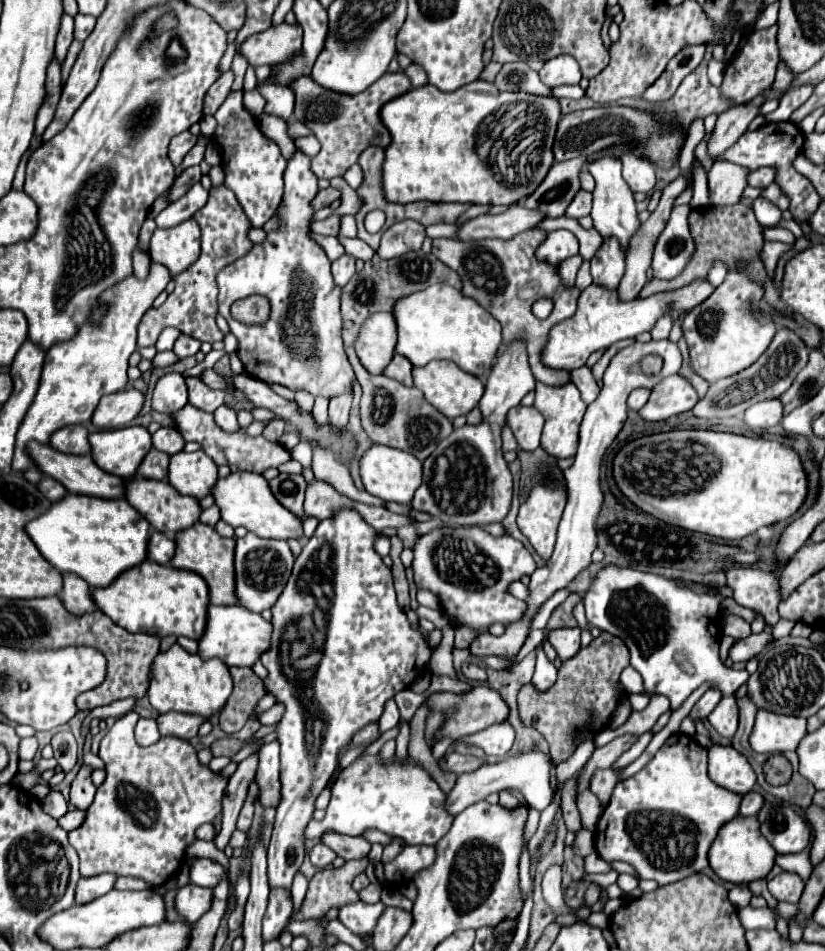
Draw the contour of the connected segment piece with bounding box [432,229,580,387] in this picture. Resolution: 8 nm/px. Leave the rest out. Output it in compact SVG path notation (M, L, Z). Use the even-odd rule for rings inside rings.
M530 229L508 241L502 239L484 239L484 241L460 241L456 237L438 237L432 239L432 253L454 269L462 279L462 293L480 303L498 323L502 325L502 339L524 339L530 355L530 369L534 377L550 387L564 385L570 381L568 371L552 371L540 363L540 351L548 339L548 331L552 325L568 319L576 311L576 301L580 295L578 287L568 287L562 283L558 275L558 265L542 263L536 259L536 249L542 239L546 239L546 231ZM540 297L548 297L554 301L554 309L548 319L540 321L532 315L532 303Z

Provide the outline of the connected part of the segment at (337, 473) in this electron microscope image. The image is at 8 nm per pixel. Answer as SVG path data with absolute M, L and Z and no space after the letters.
M310 443L312 447L312 471L314 471L314 477L324 481L324 483L330 483L332 487L336 487L340 493L348 495L350 499L354 501L360 501L360 503L366 503L366 505L384 505L382 499L376 499L374 495L366 493L366 491L358 491L352 483L352 477L348 473L348 467L336 463L336 457L332 455L332 451L320 443Z

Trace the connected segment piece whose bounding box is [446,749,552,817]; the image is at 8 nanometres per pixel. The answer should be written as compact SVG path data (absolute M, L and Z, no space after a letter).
M534 749L530 753L520 753L516 757L506 757L500 763L486 763L476 771L470 773L462 773L456 779L454 789L446 795L446 811L450 811L450 815L458 815L460 811L464 811L466 807L470 807L476 801L482 801L486 795L490 793L498 793L502 789L510 789L514 793L518 793L520 797L524 797L524 801L534 807L536 811L544 811L550 801L552 801L552 787L550 787L550 767L552 767L552 759L550 755L544 755L540 749Z

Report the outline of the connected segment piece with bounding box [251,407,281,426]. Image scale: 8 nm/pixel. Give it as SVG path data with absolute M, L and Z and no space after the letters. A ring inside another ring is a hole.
M254 407L251 411L251 414L255 420L262 422L264 426L266 426L273 419L281 419L270 410L262 407Z

